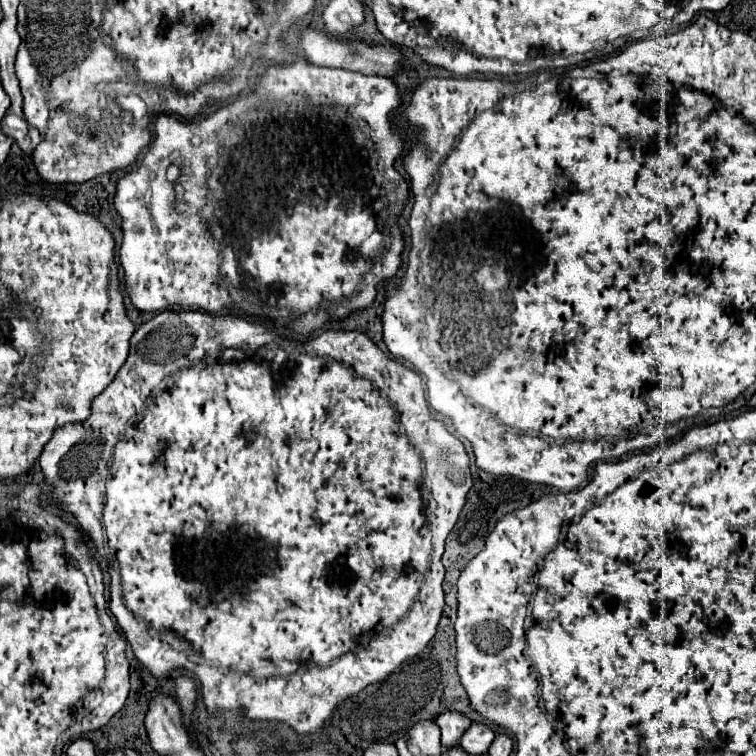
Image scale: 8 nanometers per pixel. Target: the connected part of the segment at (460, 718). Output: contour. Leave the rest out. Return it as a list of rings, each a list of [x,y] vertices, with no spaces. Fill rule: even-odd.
[[[446,711],[442,713],[438,719],[436,719],[438,727],[440,727],[440,733],[442,733],[442,747],[444,749],[450,749],[450,747],[456,747],[460,737],[464,735],[464,731],[468,729],[468,725],[472,723],[468,717],[464,717],[462,713],[456,713],[456,711]]]

